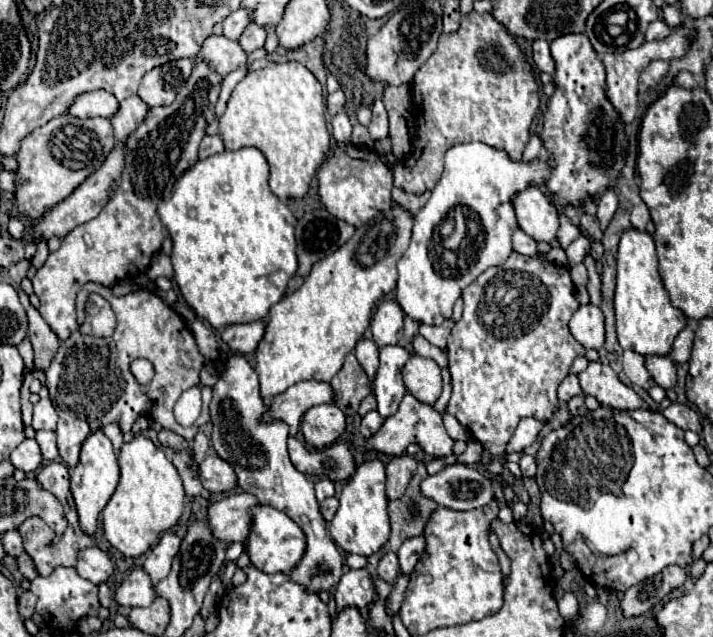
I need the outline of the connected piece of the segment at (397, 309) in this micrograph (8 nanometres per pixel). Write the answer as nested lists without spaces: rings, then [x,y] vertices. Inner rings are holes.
[[[383,300],[377,306],[371,320],[371,332],[379,348],[399,342],[401,330],[403,330],[403,318],[405,318],[405,312],[395,300]]]

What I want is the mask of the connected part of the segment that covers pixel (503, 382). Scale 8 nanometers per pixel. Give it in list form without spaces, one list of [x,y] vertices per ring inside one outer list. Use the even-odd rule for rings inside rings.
[[[513,252],[505,264],[501,266],[495,266],[495,268],[489,268],[485,270],[475,282],[471,282],[465,290],[463,290],[463,318],[453,326],[449,338],[447,338],[447,354],[449,354],[449,372],[451,372],[451,386],[453,386],[453,394],[451,394],[451,400],[449,400],[449,406],[447,406],[447,414],[453,414],[469,432],[471,436],[475,436],[481,446],[485,450],[489,450],[491,454],[503,454],[505,452],[505,446],[507,442],[511,440],[517,424],[521,418],[537,418],[537,420],[543,420],[547,422],[551,416],[553,416],[553,408],[557,406],[557,386],[561,384],[561,380],[569,374],[569,368],[571,368],[571,362],[577,358],[577,356],[583,356],[585,354],[585,348],[571,336],[569,332],[569,318],[571,314],[579,308],[579,302],[575,298],[575,286],[571,282],[571,276],[569,276],[569,268],[567,266],[557,266],[557,264],[551,264],[539,256],[521,256],[517,252]]]

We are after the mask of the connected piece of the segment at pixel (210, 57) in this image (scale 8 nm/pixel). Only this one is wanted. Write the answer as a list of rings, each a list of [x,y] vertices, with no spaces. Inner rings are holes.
[[[211,34],[203,40],[195,60],[199,64],[207,62],[217,74],[227,76],[229,72],[237,70],[247,62],[247,54],[243,52],[243,48],[239,48],[239,42],[227,40],[225,36]]]

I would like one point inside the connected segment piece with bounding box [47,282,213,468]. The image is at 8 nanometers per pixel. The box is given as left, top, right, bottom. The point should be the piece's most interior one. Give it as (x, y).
(90, 382)

